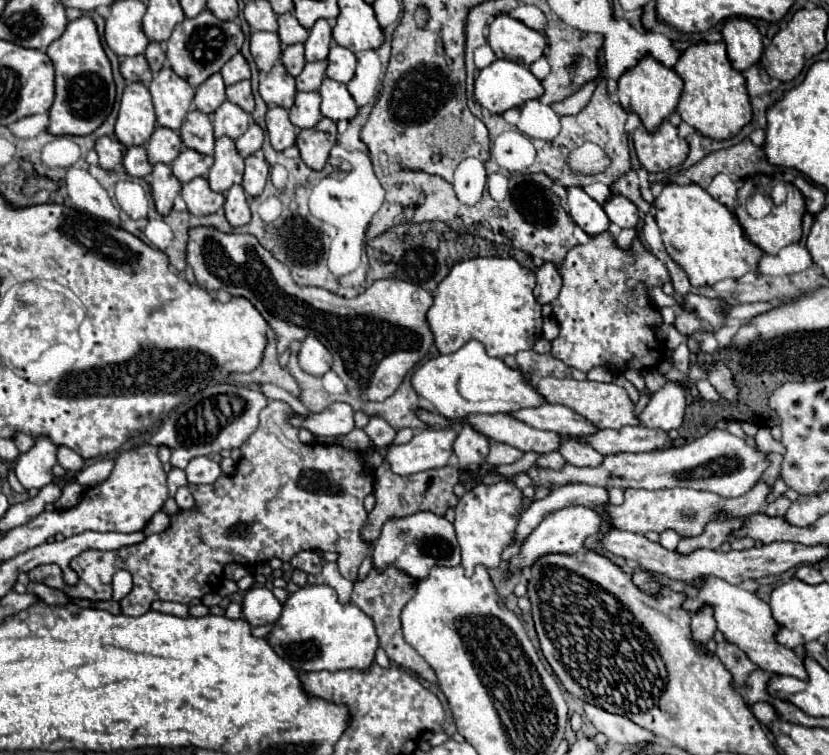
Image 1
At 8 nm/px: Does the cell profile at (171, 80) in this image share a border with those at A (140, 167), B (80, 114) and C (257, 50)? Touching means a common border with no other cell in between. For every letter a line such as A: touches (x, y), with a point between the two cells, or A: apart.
A: apart
B: apart
C: apart

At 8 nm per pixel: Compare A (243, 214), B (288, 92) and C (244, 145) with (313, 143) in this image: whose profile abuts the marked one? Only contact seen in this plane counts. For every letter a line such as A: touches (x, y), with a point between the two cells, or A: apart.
A: apart
B: apart
C: apart

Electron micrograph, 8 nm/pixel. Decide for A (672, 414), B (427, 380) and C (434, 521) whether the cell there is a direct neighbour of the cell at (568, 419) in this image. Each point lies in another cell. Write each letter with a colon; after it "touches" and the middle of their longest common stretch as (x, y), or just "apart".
A: apart
B: touches (527, 407)
C: apart

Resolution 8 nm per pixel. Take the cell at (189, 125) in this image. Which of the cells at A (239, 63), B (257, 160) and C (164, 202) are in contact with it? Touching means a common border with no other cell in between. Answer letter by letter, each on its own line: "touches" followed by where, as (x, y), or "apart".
A: apart
B: apart
C: apart

